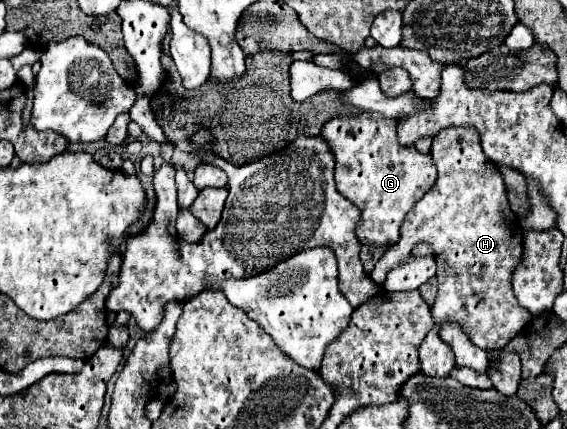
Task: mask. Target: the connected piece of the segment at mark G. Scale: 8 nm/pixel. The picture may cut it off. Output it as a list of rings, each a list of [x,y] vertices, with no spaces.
[[[362,113],[362,115],[350,115],[350,117],[348,115],[334,117],[322,127],[320,137],[328,143],[336,159],[336,169],[334,169],[336,189],[362,211],[362,225],[358,231],[360,241],[372,247],[394,245],[400,235],[400,225],[404,223],[406,213],[418,203],[418,199],[426,195],[426,191],[436,181],[436,165],[432,163],[432,157],[422,155],[414,147],[400,147],[396,143],[396,121],[384,115]]]

